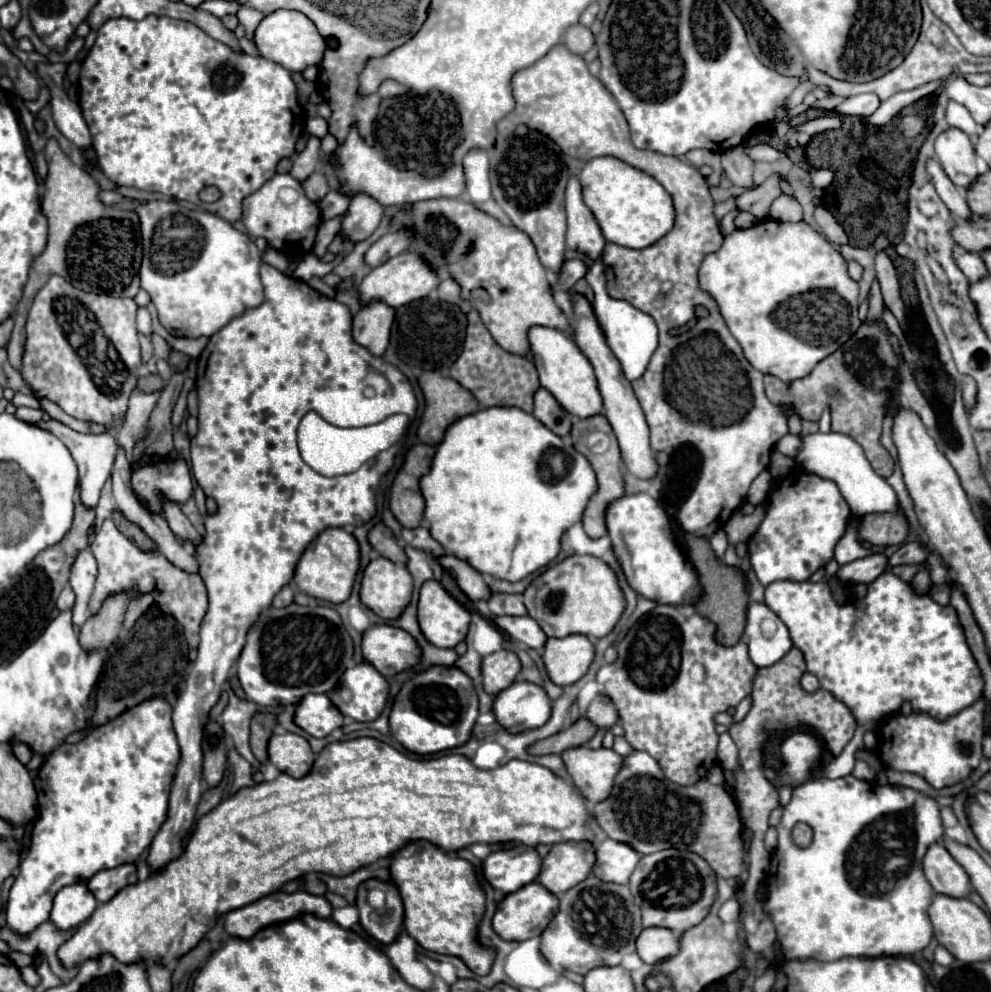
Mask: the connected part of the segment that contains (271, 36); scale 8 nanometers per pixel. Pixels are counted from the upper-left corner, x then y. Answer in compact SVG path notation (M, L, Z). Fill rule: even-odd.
M278 9L266 15L254 31L254 43L264 59L274 61L288 71L304 71L308 65L318 65L326 49L326 43L320 33L316 33L312 21L304 17L304 13L290 9Z

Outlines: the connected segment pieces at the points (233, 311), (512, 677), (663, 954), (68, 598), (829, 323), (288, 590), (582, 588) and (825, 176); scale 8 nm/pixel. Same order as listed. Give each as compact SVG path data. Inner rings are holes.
M124 201L116 209L130 209L140 219L144 257L140 265L142 289L156 305L162 327L174 337L210 337L232 317L264 299L260 283L260 251L254 241L218 215L184 209L174 201Z
M496 651L482 659L482 683L484 691L498 695L518 679L520 661L512 651Z
M648 927L636 939L636 953L644 963L660 963L678 953L678 937L670 929Z
M66 585L64 589L62 589L62 593L60 593L60 597L58 597L58 601L56 601L56 607L60 609L60 611L64 611L64 609L70 609L72 605L74 605L74 593L72 593L72 587L70 585Z
M760 221L748 229L736 229L724 237L718 251L704 257L698 283L718 303L730 333L742 345L750 365L784 383L806 377L818 361L844 345L860 327L858 283L848 277L846 261L820 233L802 221Z
M286 585L286 587L282 587L282 589L280 589L280 593L274 597L272 607L290 605L290 603L292 603L292 597L294 597L294 591L292 591L292 587L290 587L290 585Z
M570 555L546 569L522 593L522 601L528 609L528 615L536 619L548 637L582 633L596 639L612 631L626 605L614 571L592 555Z
M816 169L812 171L812 185L814 187L828 187L832 183L832 171L828 169Z

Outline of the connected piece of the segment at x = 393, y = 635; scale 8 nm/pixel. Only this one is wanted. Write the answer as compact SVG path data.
M372 625L362 635L362 657L382 675L400 673L416 663L416 641L404 629Z

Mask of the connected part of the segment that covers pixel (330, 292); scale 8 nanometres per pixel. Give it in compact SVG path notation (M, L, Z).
M313 277L309 280L308 284L313 289L329 298L334 298L336 295L334 289L328 286L321 278Z

